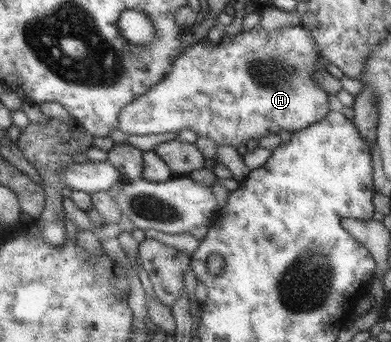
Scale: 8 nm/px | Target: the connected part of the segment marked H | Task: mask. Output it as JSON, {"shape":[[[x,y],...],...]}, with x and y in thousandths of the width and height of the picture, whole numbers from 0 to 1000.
{"shape":[[[772,70],[726,76],[698,91],[683,91],[668,76],[655,76],[655,82],[634,94],[616,91],[591,108],[573,102],[568,117],[550,132],[537,126],[529,111],[517,114],[458,155],[442,181],[440,211],[425,216],[422,225],[373,275],[366,275],[312,322],[312,330],[302,339],[302,377],[297,380],[327,395],[376,398],[379,392],[460,389],[463,380],[481,377],[499,383],[512,401],[537,404],[537,409],[545,409],[558,427],[598,427],[604,433],[616,421],[629,424],[637,409],[660,415],[665,404],[680,395],[716,392],[721,383],[747,392],[762,389],[762,383],[772,377],[788,377],[788,371],[808,365],[808,357],[818,357],[818,351],[834,345],[834,336],[844,330],[844,304],[839,301],[844,275],[836,263],[829,263],[829,254],[821,254],[801,225],[806,222],[806,211],[831,205],[826,173],[826,164],[811,143],[803,108]]]}

